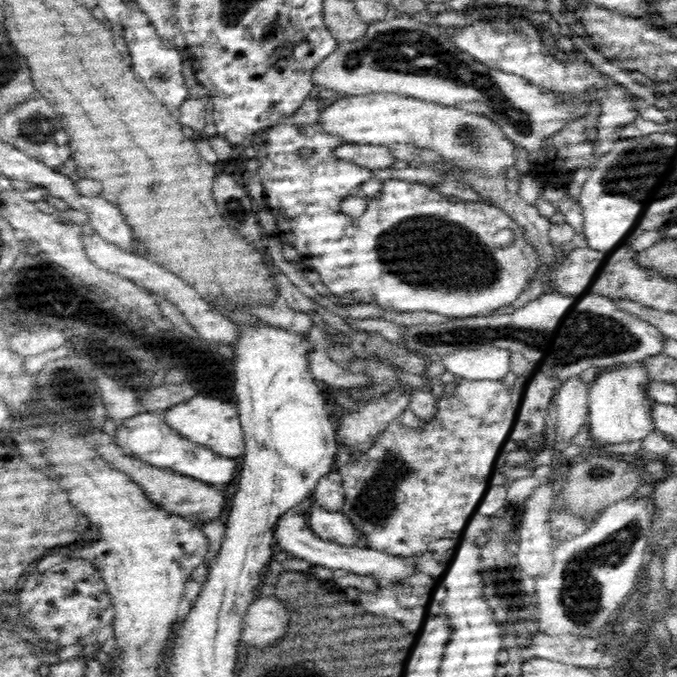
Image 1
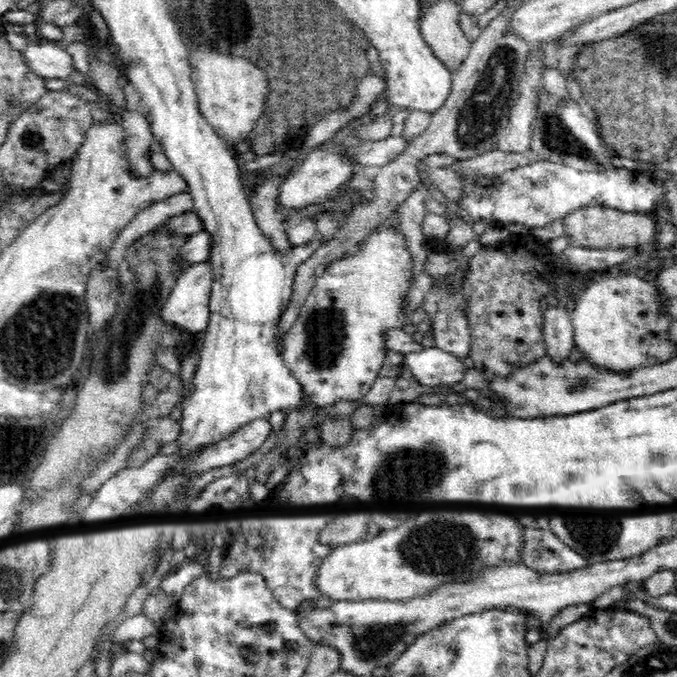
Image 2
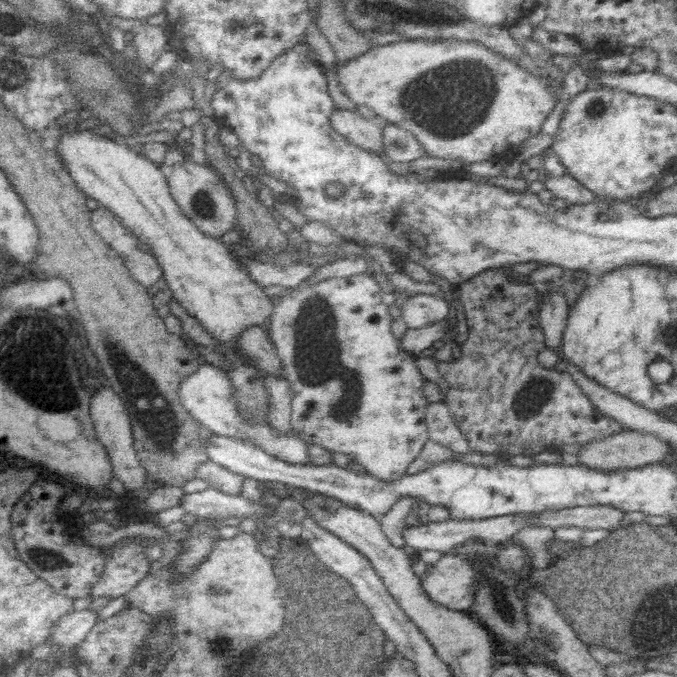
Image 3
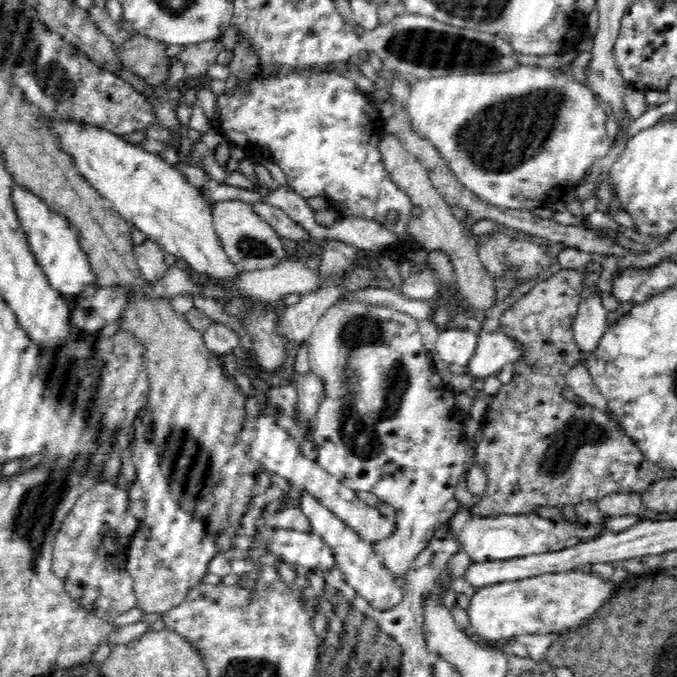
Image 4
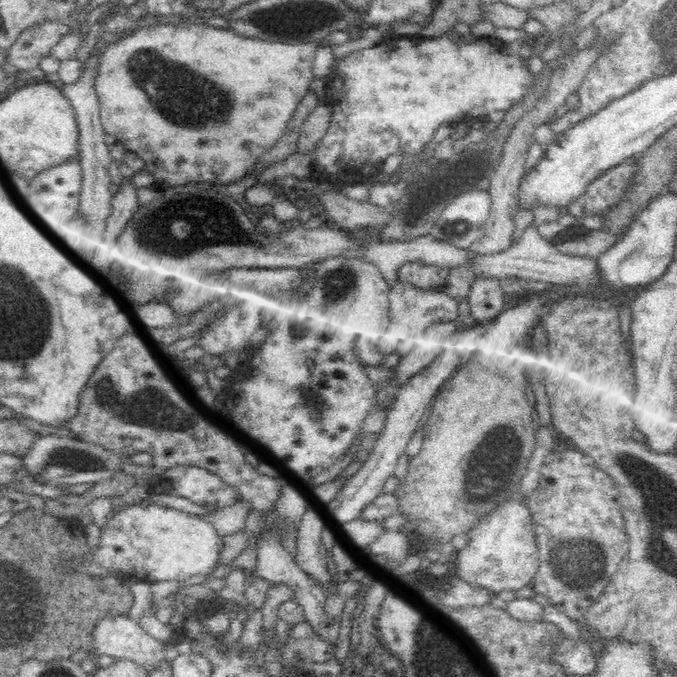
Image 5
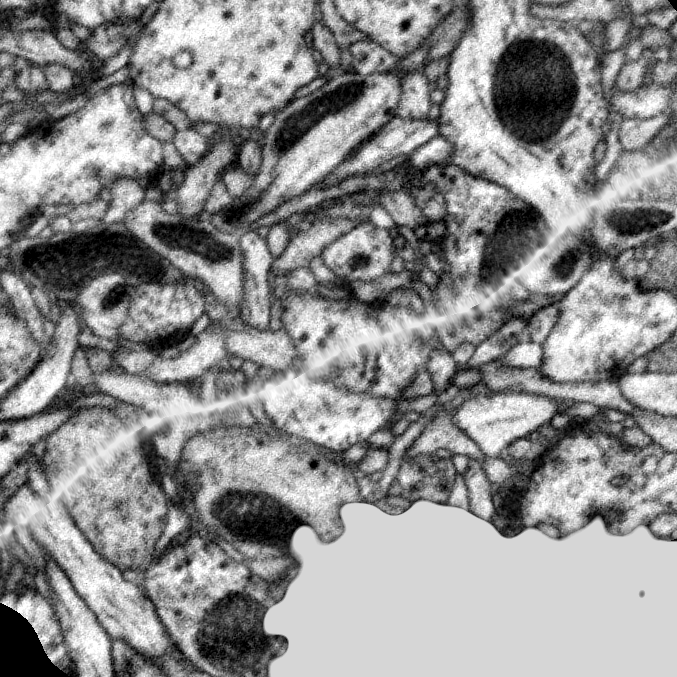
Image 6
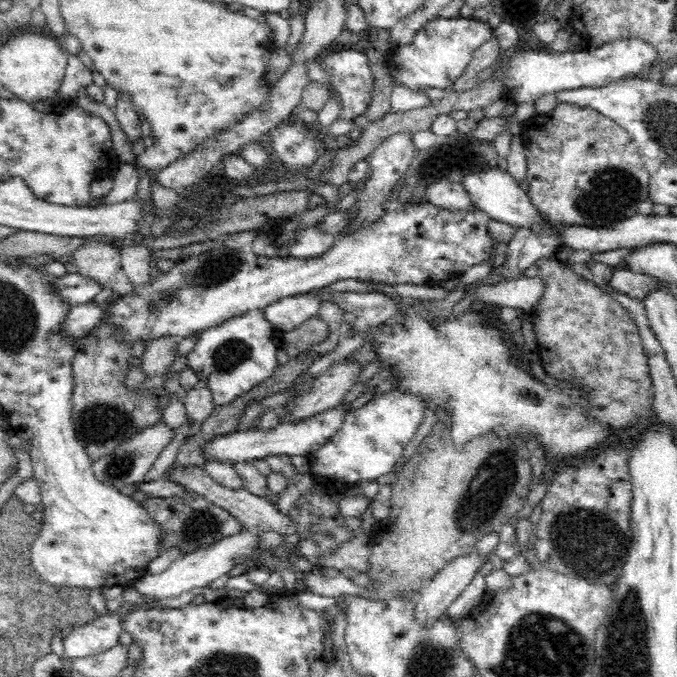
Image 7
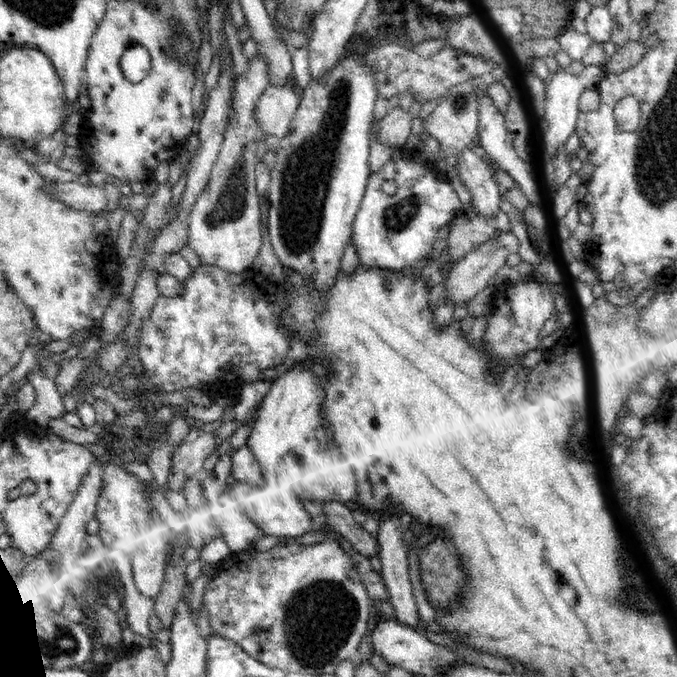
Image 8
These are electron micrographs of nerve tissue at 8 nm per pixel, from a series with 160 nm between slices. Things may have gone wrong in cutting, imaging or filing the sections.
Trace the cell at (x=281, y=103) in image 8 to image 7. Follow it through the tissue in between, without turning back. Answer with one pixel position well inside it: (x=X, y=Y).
(x=93, y=259)

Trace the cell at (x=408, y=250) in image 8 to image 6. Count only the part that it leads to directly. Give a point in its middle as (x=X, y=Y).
(x=365, y=252)

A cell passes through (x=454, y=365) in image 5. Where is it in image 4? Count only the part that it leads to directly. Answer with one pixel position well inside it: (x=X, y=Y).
(x=356, y=560)

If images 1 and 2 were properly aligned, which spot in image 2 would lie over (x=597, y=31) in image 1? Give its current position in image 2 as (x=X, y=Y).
(x=558, y=664)

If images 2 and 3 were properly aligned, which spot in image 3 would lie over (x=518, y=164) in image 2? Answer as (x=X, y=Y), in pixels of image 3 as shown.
(x=520, y=513)

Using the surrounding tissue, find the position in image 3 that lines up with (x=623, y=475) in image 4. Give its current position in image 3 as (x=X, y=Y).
(x=593, y=431)

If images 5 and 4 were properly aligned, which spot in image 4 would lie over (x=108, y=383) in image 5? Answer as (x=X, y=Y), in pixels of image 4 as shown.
(x=606, y=440)

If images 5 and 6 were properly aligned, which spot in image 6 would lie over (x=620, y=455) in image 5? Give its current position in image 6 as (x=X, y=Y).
(x=136, y=585)

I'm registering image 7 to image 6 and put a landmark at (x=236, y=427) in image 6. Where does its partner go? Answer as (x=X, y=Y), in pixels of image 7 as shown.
(x=459, y=389)

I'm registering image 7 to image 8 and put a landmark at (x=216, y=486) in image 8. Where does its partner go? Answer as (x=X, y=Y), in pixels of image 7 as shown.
(x=441, y=142)

